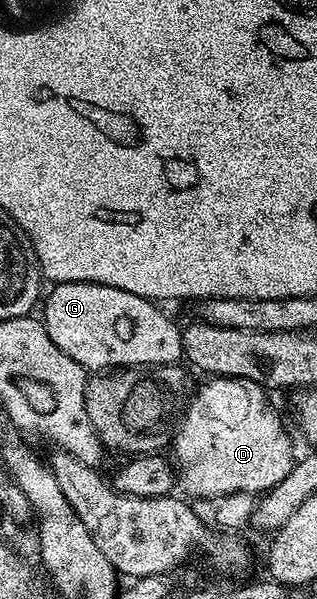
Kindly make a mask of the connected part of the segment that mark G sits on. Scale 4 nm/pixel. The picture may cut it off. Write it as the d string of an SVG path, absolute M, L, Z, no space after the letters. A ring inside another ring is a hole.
M67 282L53 284L43 300L43 323L51 342L87 370L144 368L182 359L182 329L154 301L115 286Z

